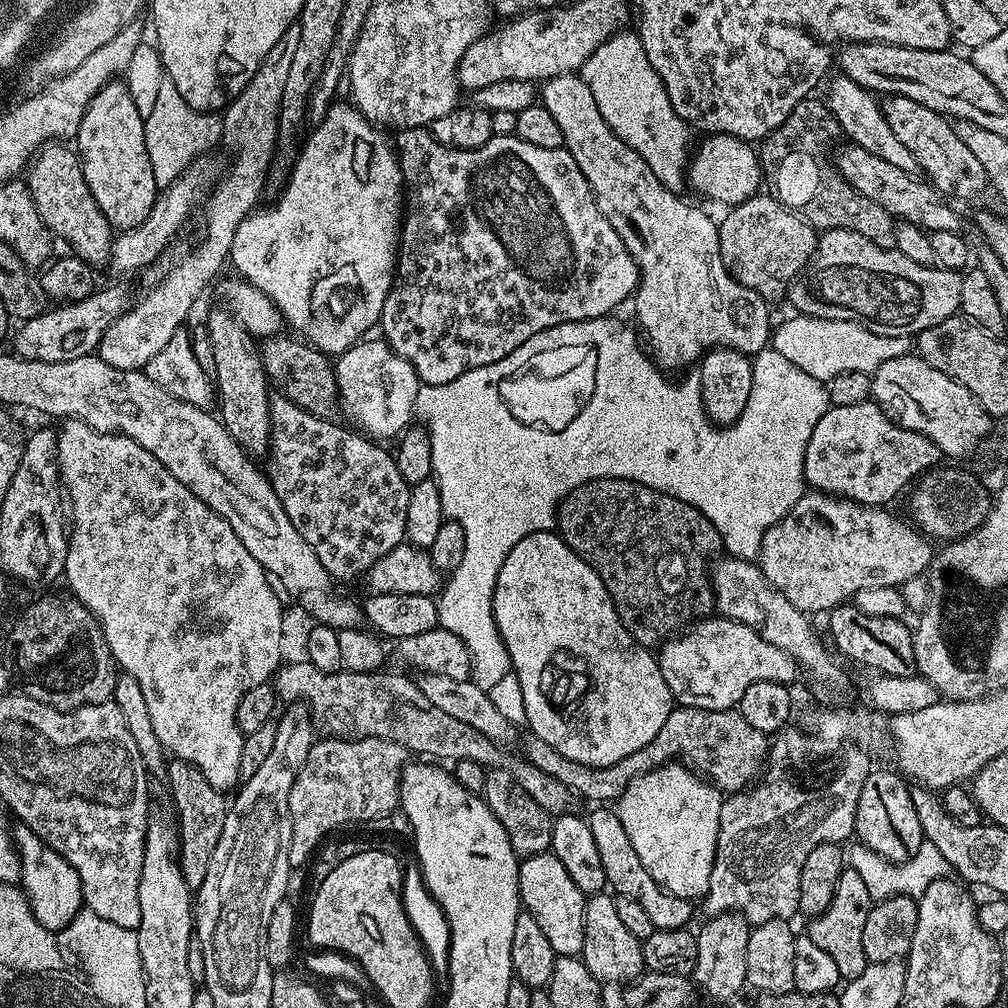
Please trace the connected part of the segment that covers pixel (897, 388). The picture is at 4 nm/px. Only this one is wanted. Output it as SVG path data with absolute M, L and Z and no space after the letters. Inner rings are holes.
M918 354L890 358L890 362L882 362L882 366L878 366L875 372L871 373L871 377L871 399L903 428L909 428L930 438L945 457L970 455L979 446L980 439L984 435L985 439L993 431L993 417L980 405L978 398L974 398L974 394L970 394L966 386L954 382L954 378L942 374L942 370L934 370L934 366L927 364Z

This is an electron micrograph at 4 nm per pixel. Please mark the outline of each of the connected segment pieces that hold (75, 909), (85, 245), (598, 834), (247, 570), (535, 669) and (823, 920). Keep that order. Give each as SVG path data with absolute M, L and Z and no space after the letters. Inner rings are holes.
M17 823L12 828L12 839L16 842L16 853L20 856L20 884L28 905L32 907L34 918L50 932L59 932L60 929L73 923L81 915L85 907L82 894L82 882L78 878L78 870L66 862L60 854L49 848L25 824Z
M64 142L45 144L26 169L26 183L34 198L34 206L53 237L60 239L61 236L79 260L85 260L97 270L103 269L112 254L114 229L102 210L98 210L90 186L86 186L79 155Z
M596 806L592 813L587 813L586 819L594 834L594 843L598 845L598 855L602 857L602 870L606 870L608 888L616 896L634 898L642 910L650 917L653 929L674 930L675 928L688 928L692 920L693 901L678 898L678 894L670 894L661 884L650 878L646 866L642 866L638 854L634 850L626 830L622 826L622 818L611 807Z
M68 418L61 424L64 425L58 428L56 461L60 467L60 483L70 505L70 531L63 575L63 579L68 580L67 591L75 599L82 601L102 626L113 661L127 675L133 676L138 686L142 686L146 707L150 709L154 734L158 734L158 742L162 742L165 753L202 770L210 786L221 790L232 787L235 789L240 780L239 758L242 756L245 740L245 735L236 721L238 702L242 702L242 694L246 694L246 690L254 690L254 686L269 683L282 664L280 655L284 652L284 608L280 605L281 593L274 587L258 558L253 558L250 550L242 546L238 534L230 530L230 522L223 520L218 513L210 510L210 506L206 506L206 502L202 502L202 498L182 486L182 482L178 482L178 478L174 478L174 474L170 474L170 470L166 470L166 466L162 466L162 462L158 462L158 458L154 458L150 450L142 450L138 442L119 436L116 432L94 430L81 420Z
M555 531L530 534L506 554L494 586L492 613L512 659L514 680L516 676L520 683L527 727L542 742L574 762L603 768L654 742L674 707L660 661L622 626L602 578Z
M845 867L838 878L838 886L834 890L834 898L830 898L830 906L822 914L811 917L806 935L817 944L824 953L838 966L841 981L847 982L858 978L862 970L866 970L868 959L866 950L862 950L862 930L866 927L866 914L870 914L874 901L870 898L870 890L862 883L858 870Z

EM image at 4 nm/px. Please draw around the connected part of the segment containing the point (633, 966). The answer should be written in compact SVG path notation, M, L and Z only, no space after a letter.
M607 891L593 892L586 899L584 937L580 956L586 970L590 970L590 974L594 974L594 978L604 986L626 985L632 980L637 980L646 971L644 945L638 938L634 938L634 934L630 934L630 929L620 921L615 899Z

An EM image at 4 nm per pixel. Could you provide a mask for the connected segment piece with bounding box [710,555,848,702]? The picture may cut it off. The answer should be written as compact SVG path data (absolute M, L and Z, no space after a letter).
M725 555L724 560L717 559L711 565L712 593L716 599L714 608L725 620L737 620L740 624L750 626L770 646L778 646L790 658L794 658L797 669L808 671L812 682L812 692L820 702L836 702L848 684L848 676L832 661L818 633L812 629L809 613L798 610L786 594L779 592L764 577L759 563L751 560L737 560L734 556Z

